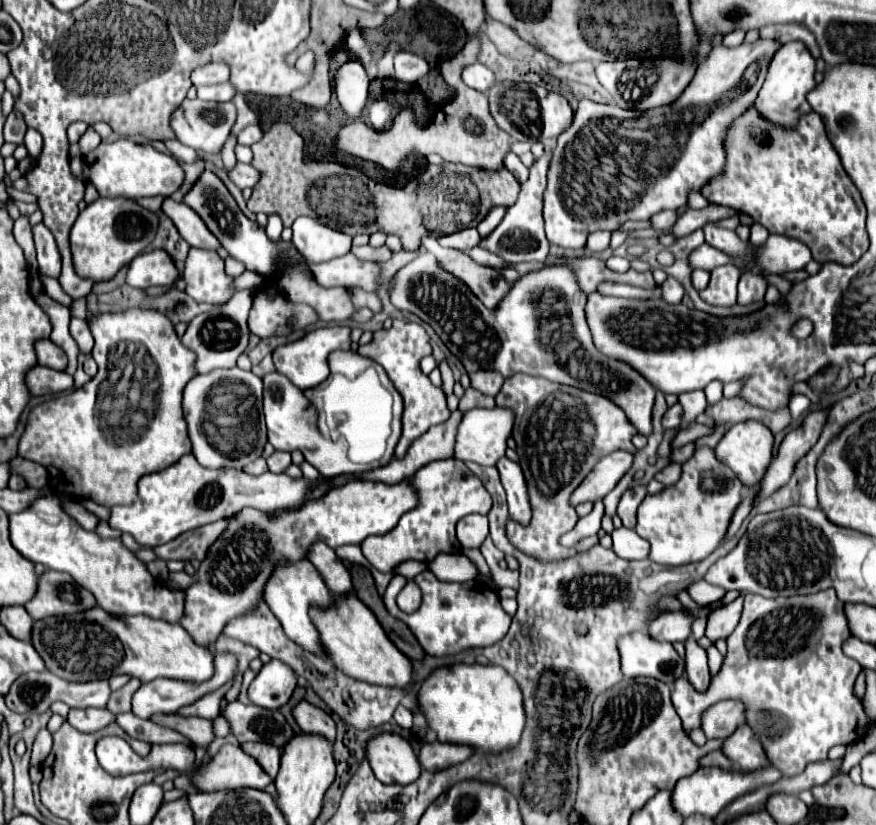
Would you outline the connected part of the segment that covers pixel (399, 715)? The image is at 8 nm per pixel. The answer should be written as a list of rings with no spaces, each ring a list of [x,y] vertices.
[[[397,706],[395,710],[395,722],[401,726],[401,728],[411,728],[413,726],[413,712],[405,706]]]

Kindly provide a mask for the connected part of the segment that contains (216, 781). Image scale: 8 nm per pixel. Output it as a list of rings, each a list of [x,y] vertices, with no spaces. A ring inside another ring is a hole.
[[[225,744],[209,764],[195,770],[193,782],[203,792],[239,788],[263,790],[267,784],[271,784],[271,778],[239,746]]]

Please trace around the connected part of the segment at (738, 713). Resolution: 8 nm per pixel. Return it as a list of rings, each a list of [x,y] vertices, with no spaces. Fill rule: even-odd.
[[[723,700],[705,710],[701,730],[707,738],[727,738],[739,726],[747,724],[747,708],[741,700]]]

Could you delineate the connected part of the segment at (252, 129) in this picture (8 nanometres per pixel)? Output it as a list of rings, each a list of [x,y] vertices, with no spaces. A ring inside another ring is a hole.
[[[247,126],[241,134],[239,134],[239,144],[245,144],[245,146],[251,146],[255,142],[259,142],[263,138],[263,130],[259,126]]]

